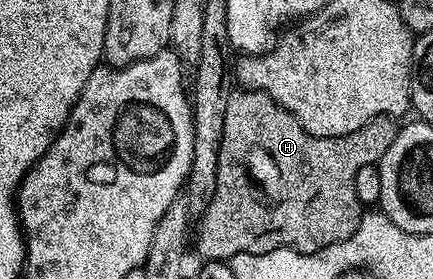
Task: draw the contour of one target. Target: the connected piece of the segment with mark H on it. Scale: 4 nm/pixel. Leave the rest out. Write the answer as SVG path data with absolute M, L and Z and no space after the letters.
M236 88L231 91L226 103L225 120L222 123L221 146L218 148L217 184L214 187L214 196L210 200L206 212L199 215L200 227L194 230L194 250L201 254L204 260L227 260L239 254L261 254L262 252L274 252L275 250L297 250L303 254L317 254L319 250L330 248L330 244L338 244L346 240L358 228L362 207L358 200L358 192L354 192L354 179L357 178L361 168L374 166L380 163L382 156L386 156L386 148L394 144L394 136L398 129L395 117L385 116L370 120L358 132L350 132L346 136L334 136L323 138L322 136L310 136L298 120L290 112L286 112L272 97L261 90L245 90Z

